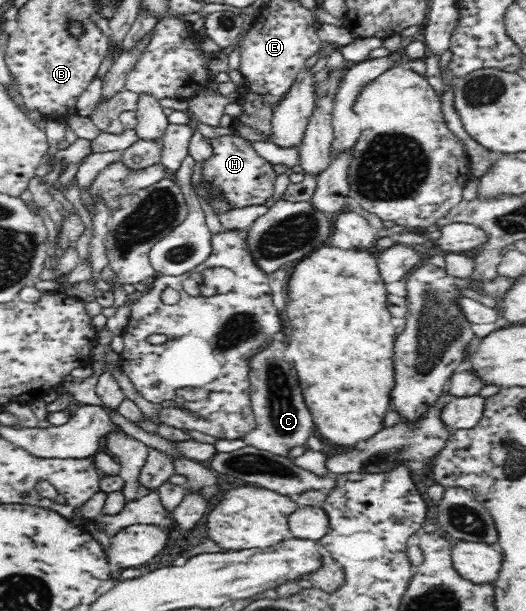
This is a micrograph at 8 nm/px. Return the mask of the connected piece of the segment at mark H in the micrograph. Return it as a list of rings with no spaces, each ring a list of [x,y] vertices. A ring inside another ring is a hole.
[[[223,135],[211,143],[214,152],[202,164],[202,173],[207,185],[219,188],[215,200],[229,200],[231,204],[235,204],[234,209],[245,205],[264,204],[266,201],[270,203],[277,196],[282,180],[273,170],[273,164],[259,156],[251,142],[239,135]]]

